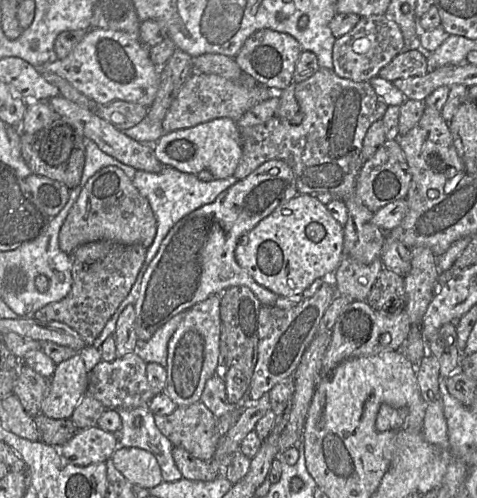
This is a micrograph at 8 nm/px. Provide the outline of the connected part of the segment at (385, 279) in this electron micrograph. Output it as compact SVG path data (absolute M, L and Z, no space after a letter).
M384 267L373 284L366 302L379 312L402 312L407 302L404 277Z

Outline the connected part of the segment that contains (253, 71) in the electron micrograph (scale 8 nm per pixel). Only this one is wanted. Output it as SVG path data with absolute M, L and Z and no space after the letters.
M261 29L244 42L235 56L235 62L246 76L251 76L257 83L274 92L281 92L294 83L294 71L302 51L297 40L291 35L271 29Z

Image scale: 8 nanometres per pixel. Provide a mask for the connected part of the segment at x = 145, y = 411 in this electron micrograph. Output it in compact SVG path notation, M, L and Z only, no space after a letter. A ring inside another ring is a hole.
M148 404L115 410L121 418L120 429L113 432L118 446L136 447L152 453L159 464L163 481L177 482L183 479L173 458L173 445L157 428ZM136 417L141 418L140 427L134 425Z

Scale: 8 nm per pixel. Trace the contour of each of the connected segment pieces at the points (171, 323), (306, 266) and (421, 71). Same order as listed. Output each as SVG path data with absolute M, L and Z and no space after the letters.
M184 311L175 315L168 322L158 328L152 337L146 342L139 342L138 339L138 346L133 353L136 353L147 364L155 362L166 367L168 342L183 317Z
M298 193L241 236L235 249L235 258L259 285L278 296L292 296L303 292L314 280L334 274L343 257L343 248L344 228L330 214L326 205L313 195Z
M404 49L380 70L378 76L393 82L397 79L422 76L429 71L427 54L423 50Z

